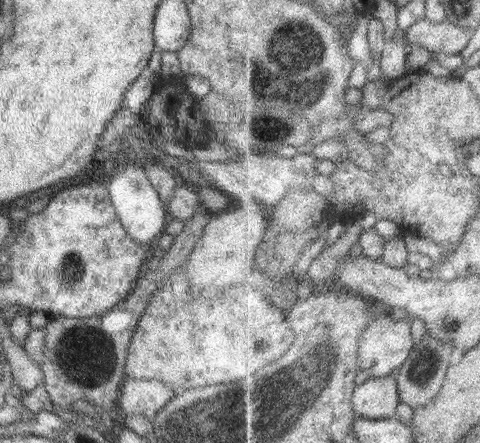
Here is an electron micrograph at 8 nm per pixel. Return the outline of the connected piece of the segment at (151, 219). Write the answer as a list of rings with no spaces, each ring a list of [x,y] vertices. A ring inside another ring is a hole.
[[[138,160],[128,162],[116,176],[112,176],[112,182],[108,184],[107,189],[125,232],[142,245],[154,244],[156,239],[164,233],[169,216],[165,209],[165,203],[158,196],[158,191],[146,178],[144,164]]]

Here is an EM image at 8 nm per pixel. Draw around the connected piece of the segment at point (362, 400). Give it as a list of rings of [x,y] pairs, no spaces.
[[[372,377],[355,392],[354,412],[356,419],[392,419],[398,413],[401,390],[397,377]]]

